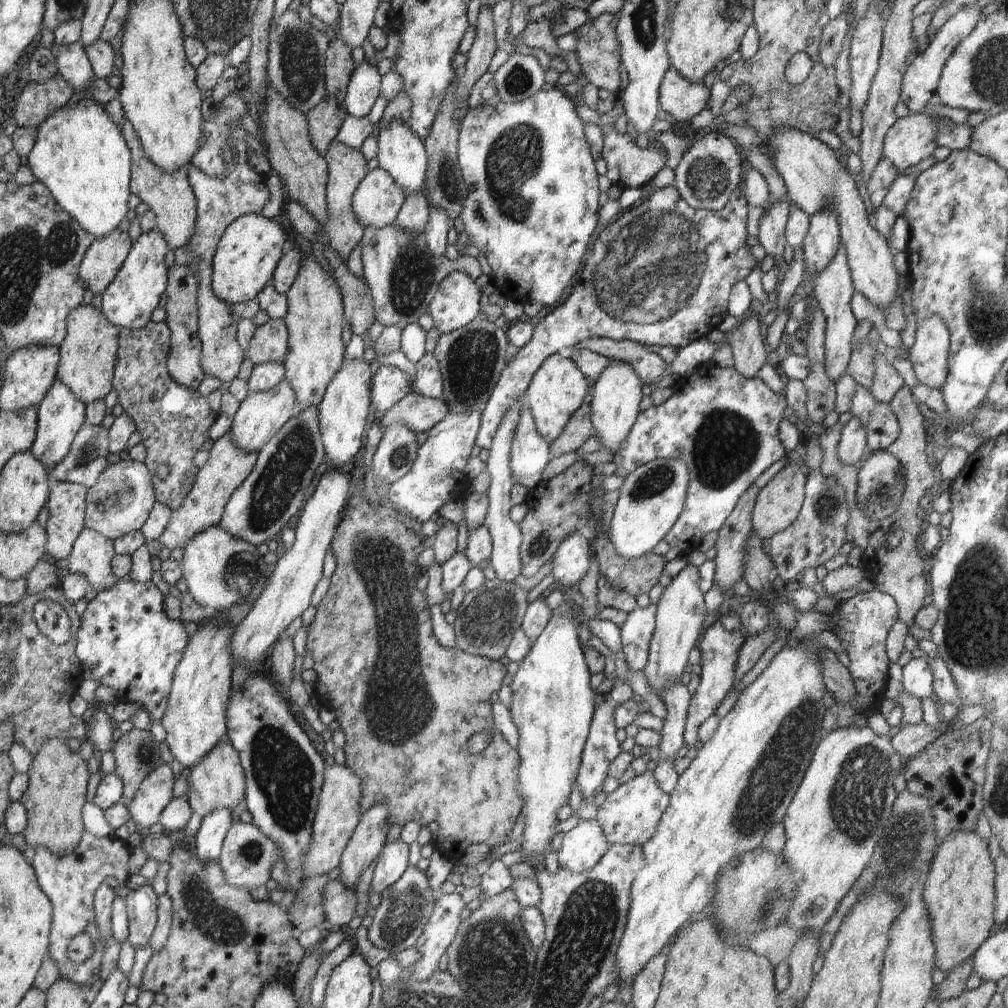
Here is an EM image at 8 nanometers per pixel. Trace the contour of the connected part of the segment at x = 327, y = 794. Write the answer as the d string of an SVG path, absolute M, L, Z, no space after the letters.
M334 763L333 766L325 767L323 785L313 820L312 844L303 860L305 878L328 874L341 864L342 853L356 830L362 813L360 799L360 781L346 765Z

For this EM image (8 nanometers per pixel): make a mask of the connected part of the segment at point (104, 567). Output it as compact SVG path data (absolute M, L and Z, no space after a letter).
M84 527L68 555L68 570L72 574L84 576L84 580L94 590L103 591L118 581L111 569L115 553L113 540Z

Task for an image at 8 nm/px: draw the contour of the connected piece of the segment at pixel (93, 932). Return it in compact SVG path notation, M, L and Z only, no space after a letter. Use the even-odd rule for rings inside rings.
M84 829L76 850L70 851L69 853L57 855L42 845L36 845L34 849L35 856L31 865L34 867L39 887L48 896L53 906L53 919L49 934L49 952L47 956L55 960L59 973L61 974L60 977L67 978L77 985L89 987L97 977L104 952L104 947L101 946L99 932L95 925L95 908L93 903L95 892L102 883L108 882L112 886L115 886L116 884L124 884L124 882L132 884L135 881L127 871L127 862L131 848L126 841L120 840L114 835L99 837L94 836L89 830ZM79 934L87 934L90 937L91 943L93 944L93 953L84 962L75 963L68 958L68 947L70 946L70 941Z

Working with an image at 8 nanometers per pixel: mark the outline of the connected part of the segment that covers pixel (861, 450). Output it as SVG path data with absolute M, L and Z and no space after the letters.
M853 417L843 426L837 455L844 464L851 465L867 452L869 451L865 426L858 417Z

